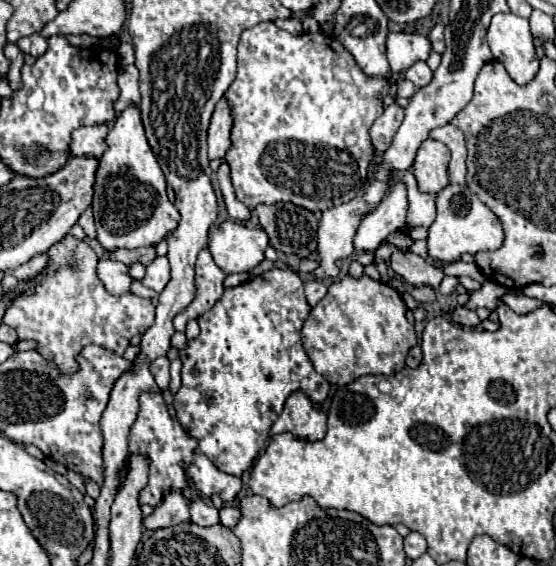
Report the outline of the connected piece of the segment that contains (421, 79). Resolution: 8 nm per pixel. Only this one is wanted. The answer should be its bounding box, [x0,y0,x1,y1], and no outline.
[404,61,434,89]

